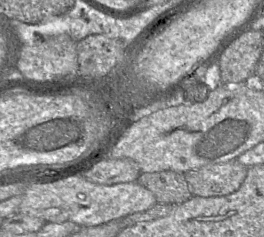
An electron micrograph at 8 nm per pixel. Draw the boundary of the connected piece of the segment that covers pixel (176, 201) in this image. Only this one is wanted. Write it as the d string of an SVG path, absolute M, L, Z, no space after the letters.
M141 172L136 181L153 192L158 203L179 205L193 196L180 172Z

